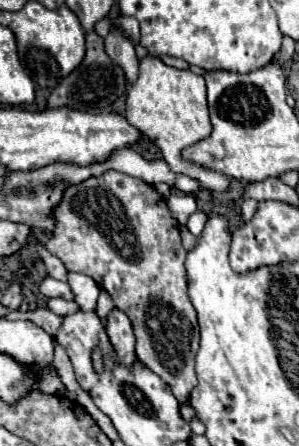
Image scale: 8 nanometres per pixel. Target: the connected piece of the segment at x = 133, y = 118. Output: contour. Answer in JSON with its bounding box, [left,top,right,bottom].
[125,57,229,191]

